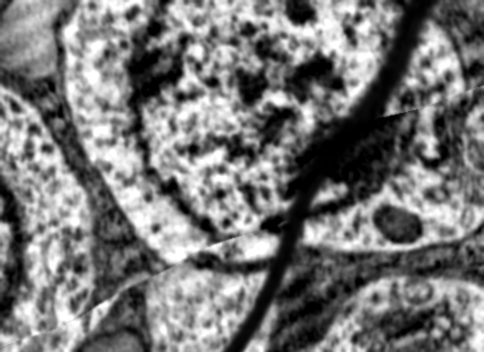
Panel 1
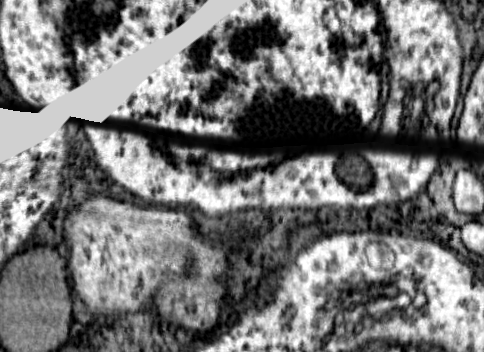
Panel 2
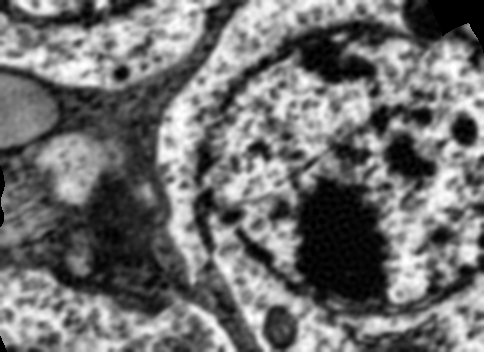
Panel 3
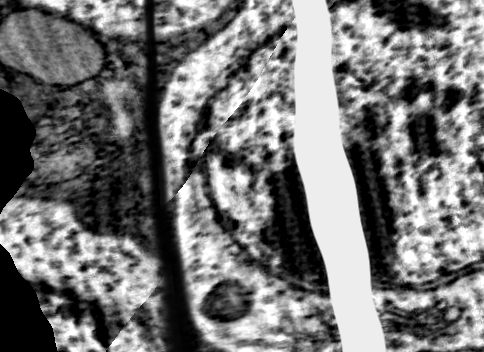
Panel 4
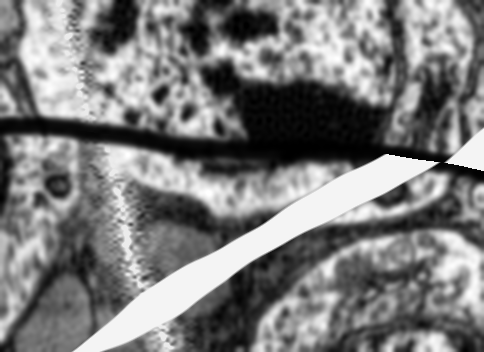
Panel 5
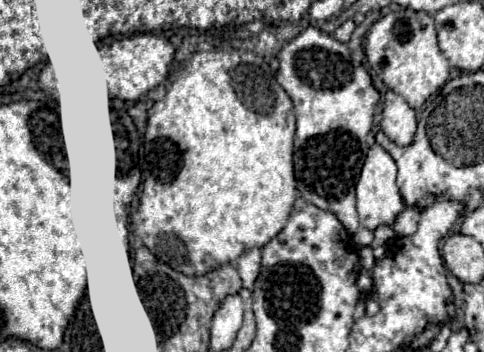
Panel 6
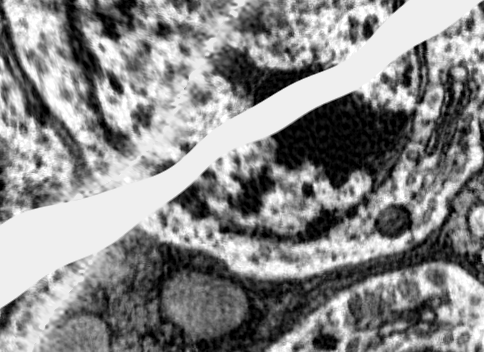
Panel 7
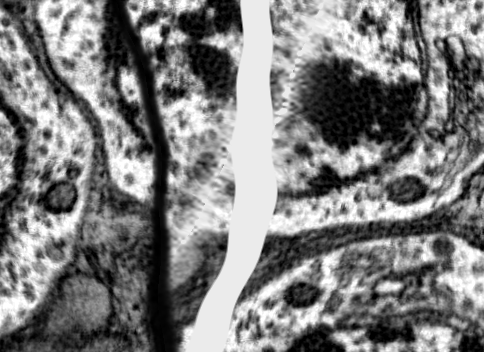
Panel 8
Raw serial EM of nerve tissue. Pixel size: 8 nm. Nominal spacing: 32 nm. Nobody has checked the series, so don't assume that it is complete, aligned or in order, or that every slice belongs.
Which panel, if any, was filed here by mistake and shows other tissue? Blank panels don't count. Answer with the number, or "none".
6

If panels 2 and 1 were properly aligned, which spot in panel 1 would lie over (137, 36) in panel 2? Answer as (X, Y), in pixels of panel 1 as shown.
(197, 89)

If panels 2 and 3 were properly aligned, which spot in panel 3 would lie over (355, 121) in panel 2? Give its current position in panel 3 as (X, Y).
(384, 286)

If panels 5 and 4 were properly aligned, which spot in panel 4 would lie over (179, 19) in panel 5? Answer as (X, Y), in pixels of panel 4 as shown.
(422, 69)

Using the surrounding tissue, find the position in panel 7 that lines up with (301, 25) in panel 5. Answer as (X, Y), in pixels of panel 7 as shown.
(310, 20)

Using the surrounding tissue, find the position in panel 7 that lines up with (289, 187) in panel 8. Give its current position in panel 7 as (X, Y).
(292, 234)

